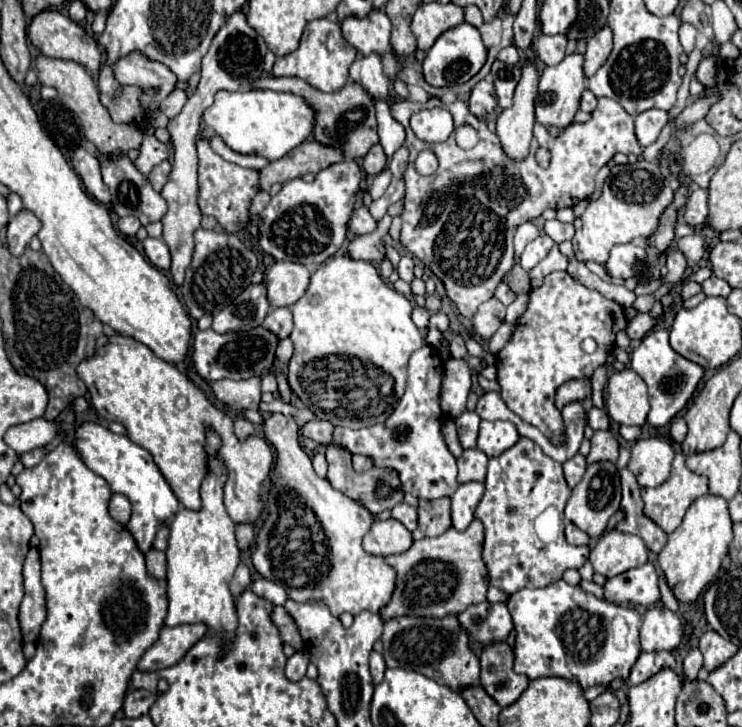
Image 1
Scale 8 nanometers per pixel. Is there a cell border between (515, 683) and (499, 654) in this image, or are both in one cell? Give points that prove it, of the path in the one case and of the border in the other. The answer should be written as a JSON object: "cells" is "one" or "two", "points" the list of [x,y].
{"cells":"one","points":[[506,667]]}

